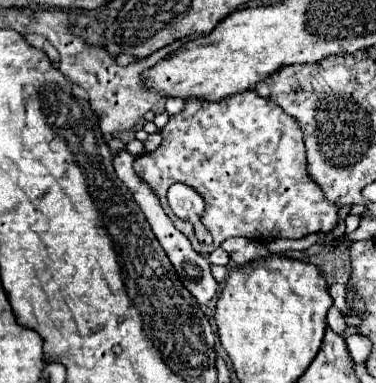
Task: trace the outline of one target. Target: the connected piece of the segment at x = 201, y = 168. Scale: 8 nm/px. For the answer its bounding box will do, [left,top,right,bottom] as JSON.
[134,91,336,255]

